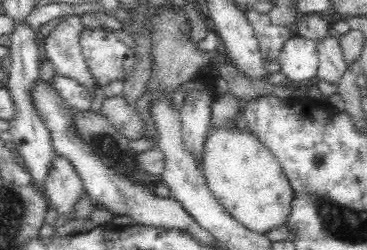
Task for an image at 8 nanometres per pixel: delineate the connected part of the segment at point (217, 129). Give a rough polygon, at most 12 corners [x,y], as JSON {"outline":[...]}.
{"outline":[[211,125],[201,168],[246,228],[283,228],[292,200],[272,151]]}

